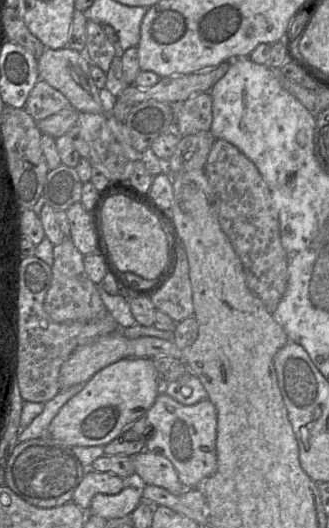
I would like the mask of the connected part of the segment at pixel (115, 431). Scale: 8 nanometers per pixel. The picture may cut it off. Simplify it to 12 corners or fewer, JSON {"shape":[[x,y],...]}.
{"shape":[[151,358],[98,371],[51,421],[61,445],[105,446],[162,390]]}

